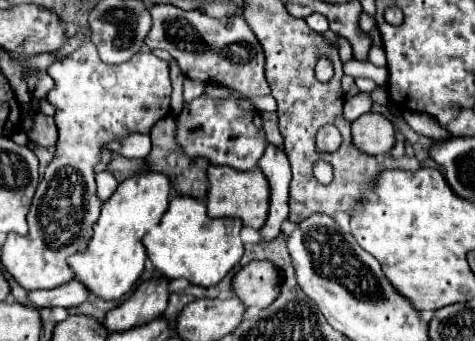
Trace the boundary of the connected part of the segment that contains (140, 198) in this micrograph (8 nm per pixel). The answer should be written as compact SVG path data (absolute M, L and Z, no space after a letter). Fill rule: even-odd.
M135 173L133 177L119 183L115 193L103 203L101 215L93 227L93 239L83 255L69 257L69 267L75 271L77 279L101 299L123 297L135 281L141 277L147 251L143 245L143 235L155 227L169 207L171 181L163 173Z

